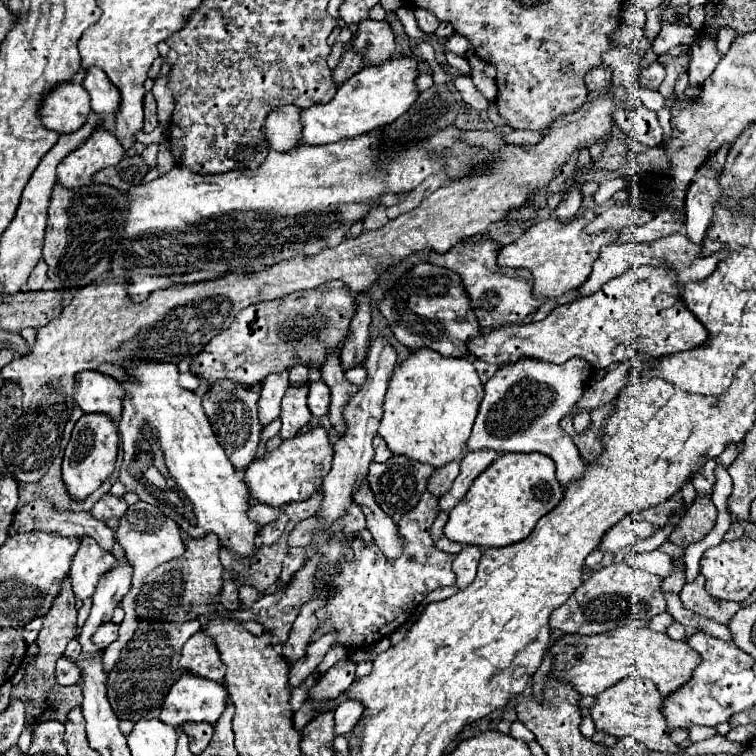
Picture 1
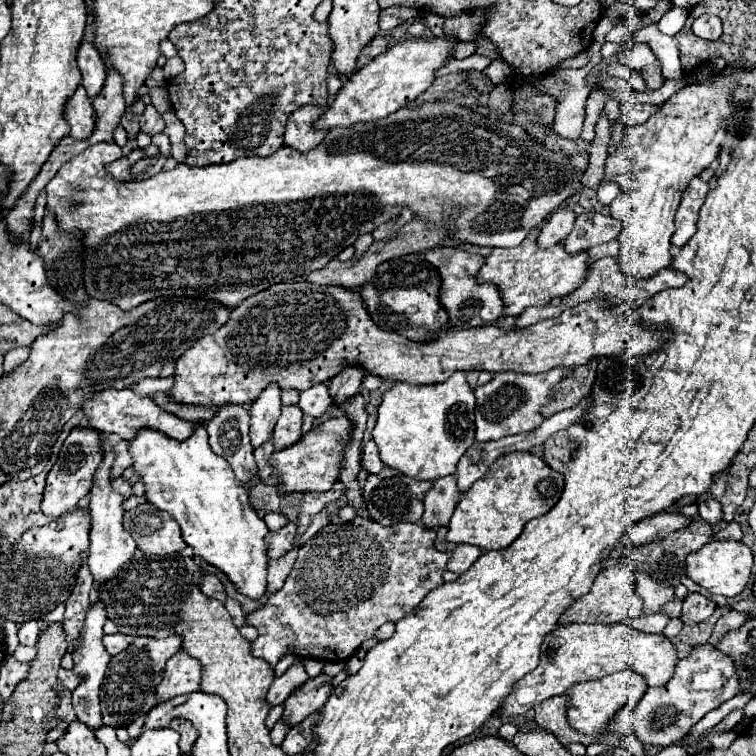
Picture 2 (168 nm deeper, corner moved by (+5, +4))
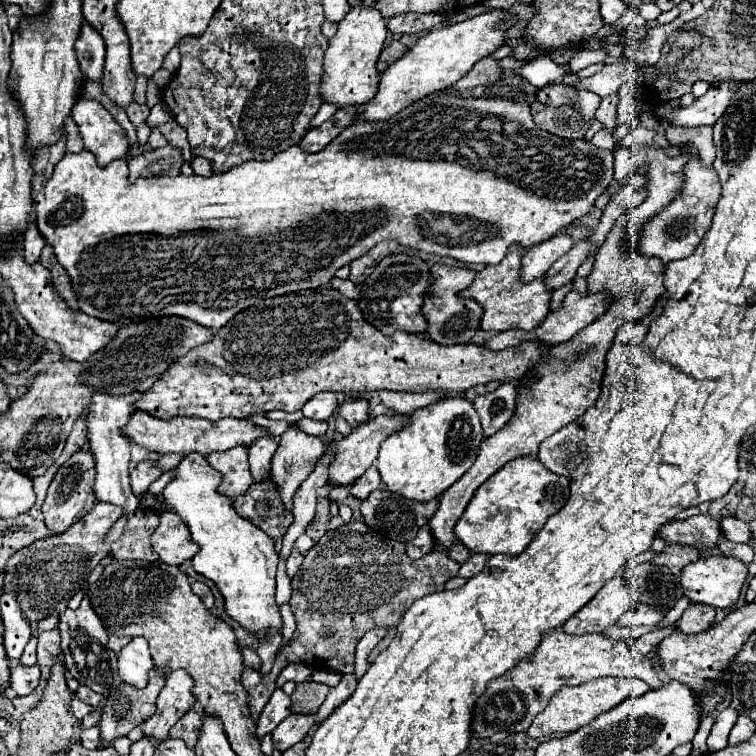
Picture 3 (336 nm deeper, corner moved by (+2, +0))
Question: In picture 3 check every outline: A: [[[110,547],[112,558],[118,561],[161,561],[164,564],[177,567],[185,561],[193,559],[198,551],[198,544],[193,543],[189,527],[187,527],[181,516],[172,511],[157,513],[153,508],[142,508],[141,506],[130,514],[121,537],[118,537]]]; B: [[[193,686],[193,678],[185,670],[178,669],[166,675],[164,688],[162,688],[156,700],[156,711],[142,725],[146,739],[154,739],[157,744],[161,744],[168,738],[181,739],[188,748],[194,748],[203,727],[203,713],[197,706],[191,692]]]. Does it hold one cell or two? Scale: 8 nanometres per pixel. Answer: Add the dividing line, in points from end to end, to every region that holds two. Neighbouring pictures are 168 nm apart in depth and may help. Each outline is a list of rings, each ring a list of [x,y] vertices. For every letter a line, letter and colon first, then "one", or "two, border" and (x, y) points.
A: two, border (158, 513), (159, 523), (151, 535), (151, 549), (160, 560)
B: two, border (196, 706), (191, 707), (169, 729), (168, 735), (170, 737)

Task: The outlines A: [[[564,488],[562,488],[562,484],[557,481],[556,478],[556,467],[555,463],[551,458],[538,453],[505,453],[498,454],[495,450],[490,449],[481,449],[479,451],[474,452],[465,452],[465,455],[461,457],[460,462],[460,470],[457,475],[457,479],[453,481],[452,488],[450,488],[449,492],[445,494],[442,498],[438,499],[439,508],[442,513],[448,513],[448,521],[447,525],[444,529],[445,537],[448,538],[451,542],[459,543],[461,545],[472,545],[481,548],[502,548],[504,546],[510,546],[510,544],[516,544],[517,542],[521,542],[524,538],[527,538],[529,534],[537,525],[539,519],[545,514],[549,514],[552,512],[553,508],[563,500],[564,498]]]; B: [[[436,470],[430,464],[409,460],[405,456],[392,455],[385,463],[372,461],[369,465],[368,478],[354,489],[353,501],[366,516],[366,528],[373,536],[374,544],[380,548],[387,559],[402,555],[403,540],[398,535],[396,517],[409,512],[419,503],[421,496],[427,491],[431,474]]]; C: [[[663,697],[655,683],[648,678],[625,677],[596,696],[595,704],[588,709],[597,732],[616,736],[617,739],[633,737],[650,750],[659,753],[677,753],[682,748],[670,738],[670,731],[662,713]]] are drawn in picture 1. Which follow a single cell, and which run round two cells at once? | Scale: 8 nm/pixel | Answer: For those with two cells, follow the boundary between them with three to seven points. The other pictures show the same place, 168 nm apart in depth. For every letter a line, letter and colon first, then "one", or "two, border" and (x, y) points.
A: two, border (500, 455), (470, 484), (456, 506), (448, 513)
B: two, border (367, 479), (377, 505), (394, 518)
C: one

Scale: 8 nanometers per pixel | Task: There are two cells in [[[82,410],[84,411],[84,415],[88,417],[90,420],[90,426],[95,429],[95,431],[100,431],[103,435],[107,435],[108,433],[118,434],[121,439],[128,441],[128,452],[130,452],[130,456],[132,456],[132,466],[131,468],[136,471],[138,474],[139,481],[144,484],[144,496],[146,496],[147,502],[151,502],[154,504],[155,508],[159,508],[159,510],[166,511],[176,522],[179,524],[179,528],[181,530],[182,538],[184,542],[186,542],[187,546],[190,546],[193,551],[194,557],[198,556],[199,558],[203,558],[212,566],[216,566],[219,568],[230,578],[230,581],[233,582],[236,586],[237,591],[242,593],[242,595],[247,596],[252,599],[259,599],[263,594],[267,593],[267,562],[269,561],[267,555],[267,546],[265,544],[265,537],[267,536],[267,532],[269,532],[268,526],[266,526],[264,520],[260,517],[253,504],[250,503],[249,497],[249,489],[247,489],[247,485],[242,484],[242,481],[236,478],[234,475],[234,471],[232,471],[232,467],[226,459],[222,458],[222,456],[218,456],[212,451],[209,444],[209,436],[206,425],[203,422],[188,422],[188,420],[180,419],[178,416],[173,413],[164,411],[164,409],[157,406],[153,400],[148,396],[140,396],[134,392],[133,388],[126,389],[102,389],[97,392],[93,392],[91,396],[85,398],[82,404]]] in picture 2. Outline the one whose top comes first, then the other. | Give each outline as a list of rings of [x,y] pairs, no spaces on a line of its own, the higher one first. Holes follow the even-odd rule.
[[[107,388],[93,392],[91,396],[83,400],[81,408],[84,411],[84,415],[90,420],[90,426],[95,431],[100,431],[103,435],[107,435],[108,433],[118,434],[121,439],[126,441],[132,440],[138,428],[144,427],[165,432],[176,440],[186,440],[186,437],[191,436],[191,432],[193,432],[195,427],[195,423],[184,419],[181,420],[173,413],[164,411],[150,397],[136,394],[133,388]]]
[[[195,422],[193,432],[186,440],[176,440],[165,432],[144,427],[138,428],[134,438],[128,441],[128,452],[132,456],[131,468],[138,474],[139,481],[144,484],[144,496],[155,508],[166,511],[179,524],[182,538],[190,546],[194,557],[203,558],[212,566],[219,568],[230,578],[237,591],[252,599],[259,599],[267,593],[267,546],[265,537],[269,532],[264,520],[260,517],[253,504],[250,503],[247,485],[236,478],[232,467],[226,459],[212,451],[206,425]]]

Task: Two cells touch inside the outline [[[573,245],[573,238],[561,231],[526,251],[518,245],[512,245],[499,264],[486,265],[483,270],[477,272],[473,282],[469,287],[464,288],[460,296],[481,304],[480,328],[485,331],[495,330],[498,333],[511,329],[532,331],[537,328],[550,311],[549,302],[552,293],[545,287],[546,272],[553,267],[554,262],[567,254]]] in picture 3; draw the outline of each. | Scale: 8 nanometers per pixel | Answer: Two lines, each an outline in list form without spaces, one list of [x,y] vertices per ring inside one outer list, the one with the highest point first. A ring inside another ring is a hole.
[[[561,231],[549,240],[528,248],[521,257],[519,271],[521,283],[527,284],[533,280],[544,278],[549,268],[553,267],[554,262],[567,254],[573,245],[573,238]]]
[[[512,245],[507,249],[501,262],[496,265],[485,266],[483,270],[476,273],[475,279],[469,287],[460,293],[462,298],[468,298],[478,302],[482,307],[480,328],[483,330],[495,330],[505,332],[511,329],[518,331],[532,331],[538,324],[549,315],[549,302],[552,298],[551,291],[545,287],[544,278],[533,280],[527,284],[519,280],[521,269],[521,257],[524,249],[518,245]]]

